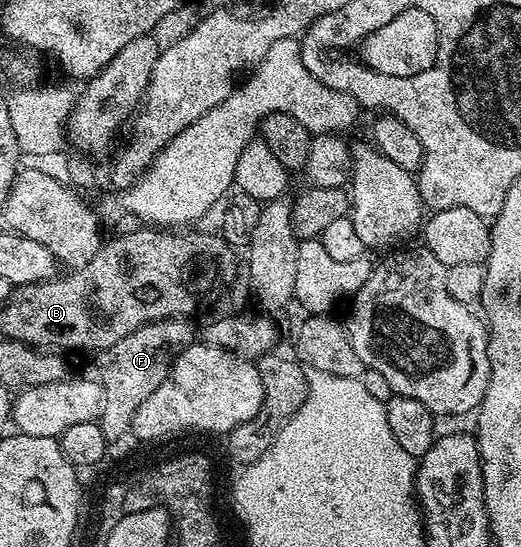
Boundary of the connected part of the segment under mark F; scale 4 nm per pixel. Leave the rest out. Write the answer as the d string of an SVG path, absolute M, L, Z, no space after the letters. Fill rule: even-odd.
M168 317L155 323L146 323L141 325L141 329L129 333L129 337L121 337L121 341L111 347L107 372L101 376L103 414L97 420L108 441L115 441L122 435L124 438L130 432L137 409L141 409L142 403L152 395L153 389L157 389L163 384L165 377L169 377L176 349L189 347L196 342L197 327L189 320L187 317Z

